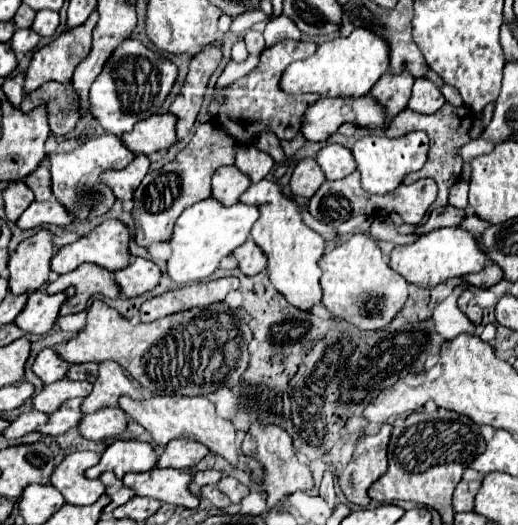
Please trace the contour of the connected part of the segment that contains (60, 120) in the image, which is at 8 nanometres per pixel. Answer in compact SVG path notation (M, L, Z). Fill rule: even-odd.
M46 82L42 88L24 96L20 110L30 112L32 108L36 108L40 104L48 106L50 130L56 136L66 136L76 126L76 122L80 118L78 92L74 90L72 84Z

